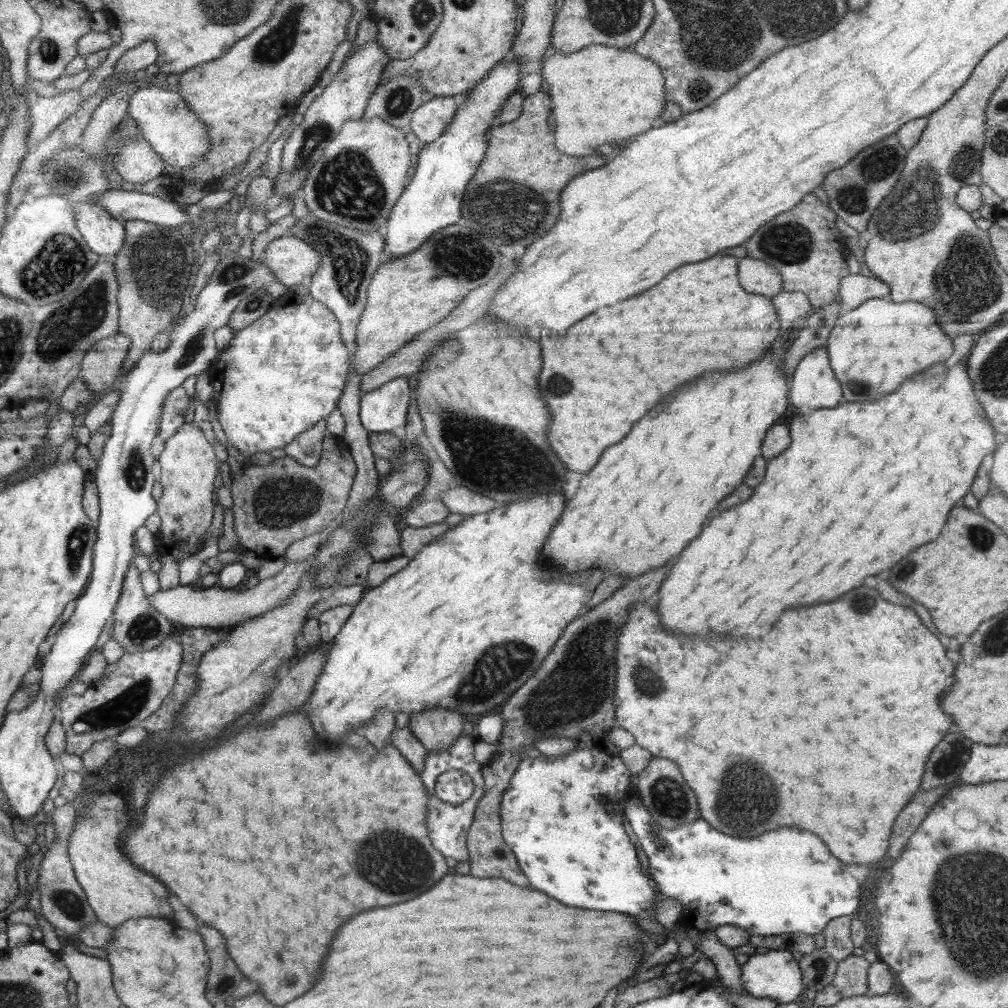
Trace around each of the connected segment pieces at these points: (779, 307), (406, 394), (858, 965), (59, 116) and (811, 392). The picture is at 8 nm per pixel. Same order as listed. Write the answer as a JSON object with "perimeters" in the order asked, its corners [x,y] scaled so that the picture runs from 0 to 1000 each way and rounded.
{"perimeters":[[[[776,288],[765,297],[773,315],[774,328],[785,327],[788,317],[792,317],[794,313],[802,313],[804,308],[808,308],[800,292],[793,289]]],[[[404,374],[389,376],[360,391],[356,406],[359,423],[370,430],[397,430],[404,420],[408,393]]],[[[843,947],[831,953],[830,961],[824,974],[836,989],[863,986],[860,977],[862,954],[857,949]]],[[[78,88],[62,89],[56,95],[38,96],[29,106],[29,119],[31,126],[27,133],[27,145],[30,148],[42,137],[48,137],[48,129],[54,129],[66,117],[69,117],[82,100]]],[[[818,344],[809,345],[792,360],[784,380],[784,399],[804,406],[827,405],[837,398]]]]}

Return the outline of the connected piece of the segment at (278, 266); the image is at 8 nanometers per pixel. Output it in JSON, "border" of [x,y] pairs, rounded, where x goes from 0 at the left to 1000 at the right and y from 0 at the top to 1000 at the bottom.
{"border":[[[288,232],[269,239],[259,255],[270,274],[286,286],[308,279],[318,261],[313,246]]]}

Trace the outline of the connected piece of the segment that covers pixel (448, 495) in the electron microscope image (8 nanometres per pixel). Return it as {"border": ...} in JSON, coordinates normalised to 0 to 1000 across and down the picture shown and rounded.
{"border":[[[455,481],[448,484],[444,483],[442,487],[438,487],[437,496],[446,508],[460,512],[480,510],[494,502],[493,497],[488,496],[488,494],[478,492],[470,486]]]}

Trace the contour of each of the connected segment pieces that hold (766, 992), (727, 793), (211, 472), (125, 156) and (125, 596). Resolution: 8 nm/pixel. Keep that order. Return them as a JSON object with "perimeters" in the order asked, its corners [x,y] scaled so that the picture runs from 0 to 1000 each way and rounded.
{"perimeters":[[[[764,941],[758,946],[748,945],[743,947],[742,953],[735,958],[735,975],[740,986],[752,990],[767,990],[773,996],[788,994],[794,986],[800,986],[799,979],[796,976],[793,954],[786,949],[785,944],[780,942]]],[[[859,581],[847,583],[823,599],[780,605],[768,619],[766,627],[754,635],[740,631],[724,635],[669,631],[657,623],[655,613],[645,597],[630,597],[614,625],[612,635],[613,671],[609,688],[612,720],[617,720],[628,728],[630,738],[643,744],[648,751],[657,750],[669,754],[675,760],[681,778],[690,786],[696,812],[700,812],[700,815],[710,823],[728,831],[748,831],[776,819],[792,819],[812,827],[823,839],[823,845],[840,858],[869,857],[881,843],[881,831],[885,827],[885,817],[891,806],[913,782],[917,760],[927,740],[938,730],[942,720],[947,718],[933,702],[935,687],[942,685],[942,681],[946,679],[946,658],[943,653],[938,653],[938,639],[933,639],[933,635],[913,617],[913,613],[907,611],[907,605],[883,599],[875,595],[869,585]]],[[[183,420],[175,431],[167,435],[163,440],[163,446],[157,456],[157,477],[161,488],[156,493],[156,509],[160,514],[160,521],[154,530],[154,549],[160,556],[160,564],[156,567],[160,585],[167,585],[178,580],[177,557],[187,554],[202,544],[201,532],[208,524],[211,515],[211,502],[214,497],[212,476],[216,468],[216,457],[212,451],[212,445],[200,428],[191,420]]],[[[142,137],[127,140],[114,153],[112,164],[128,187],[163,175],[164,171],[163,160]]],[[[130,556],[130,561],[124,569],[122,582],[114,601],[112,609],[114,617],[111,627],[112,634],[116,635],[127,648],[151,645],[167,632],[174,630],[178,624],[162,609],[149,601],[147,589],[144,588],[140,580],[140,568],[131,559],[132,556]]]]}

